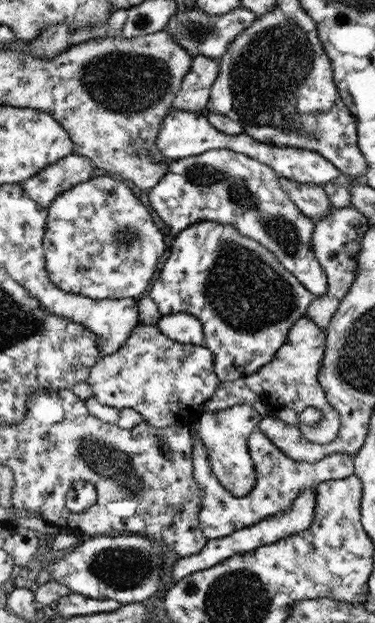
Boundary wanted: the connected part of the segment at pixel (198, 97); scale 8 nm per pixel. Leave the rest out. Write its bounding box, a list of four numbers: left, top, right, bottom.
[169,55,221,113]

